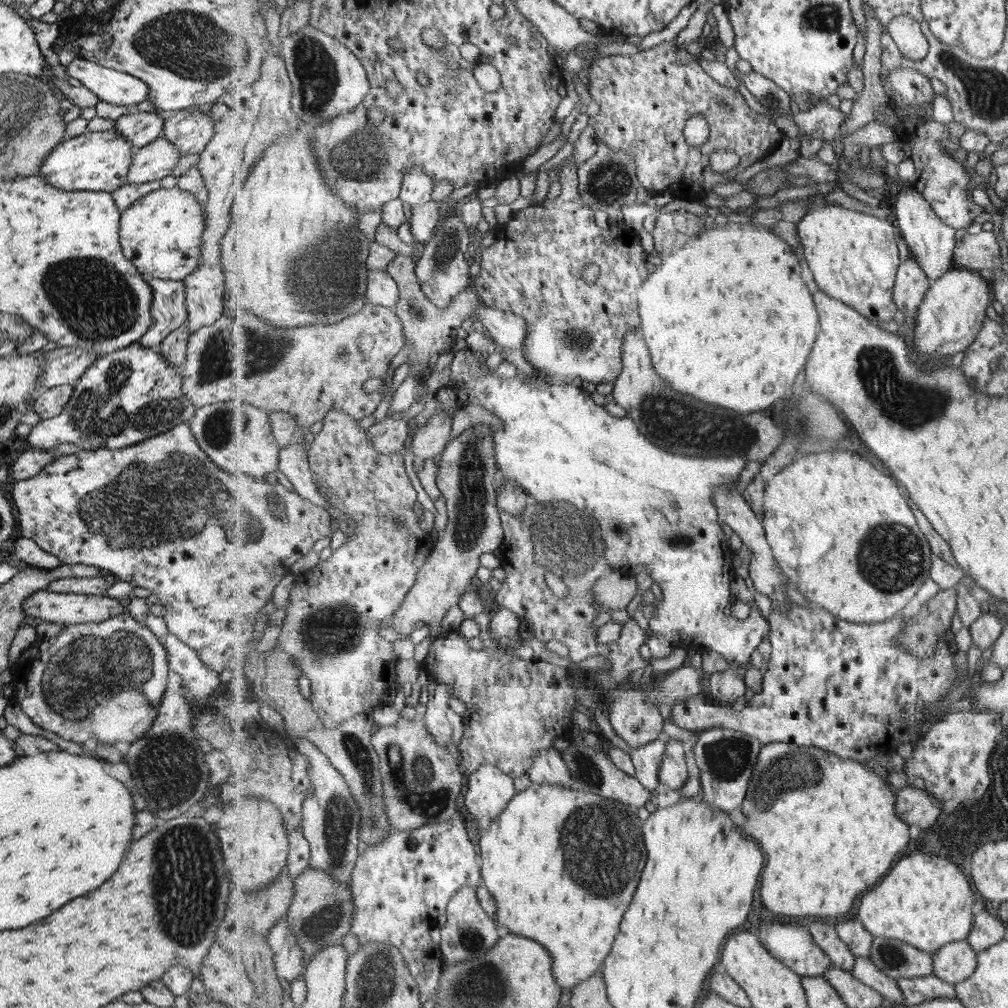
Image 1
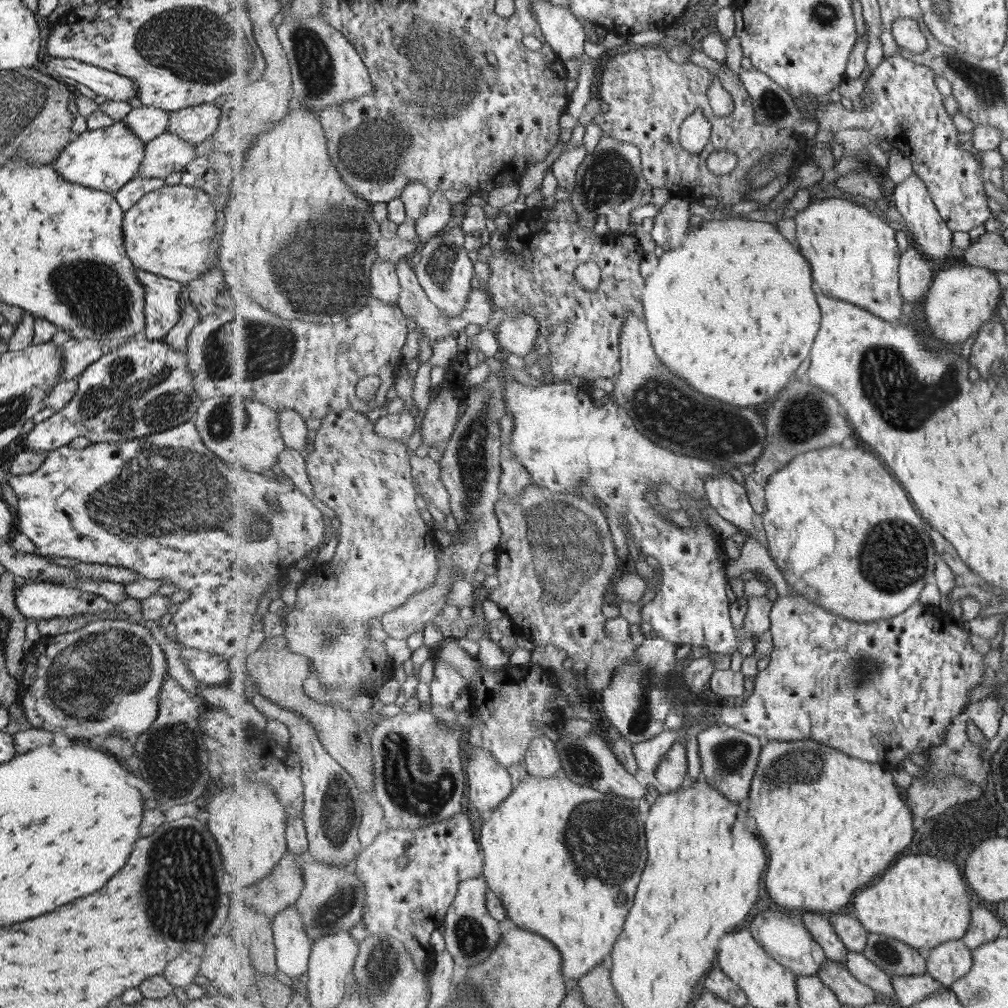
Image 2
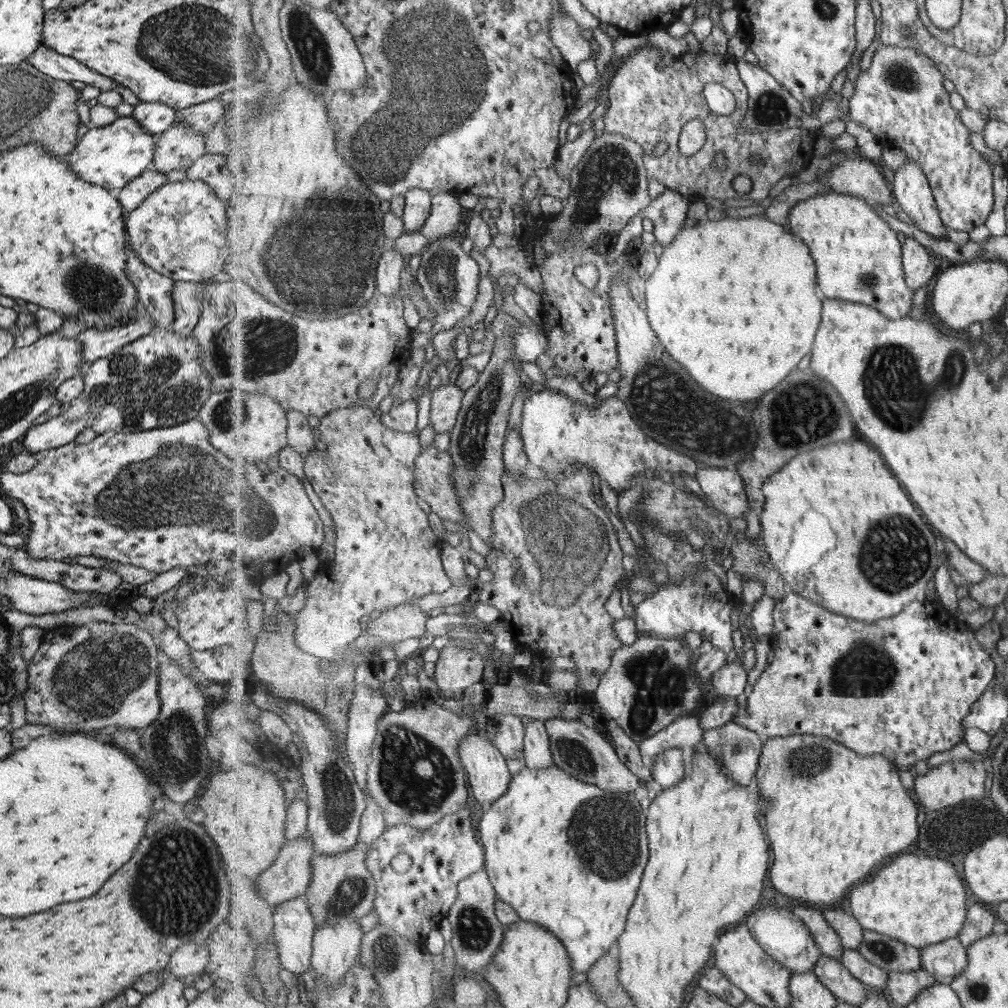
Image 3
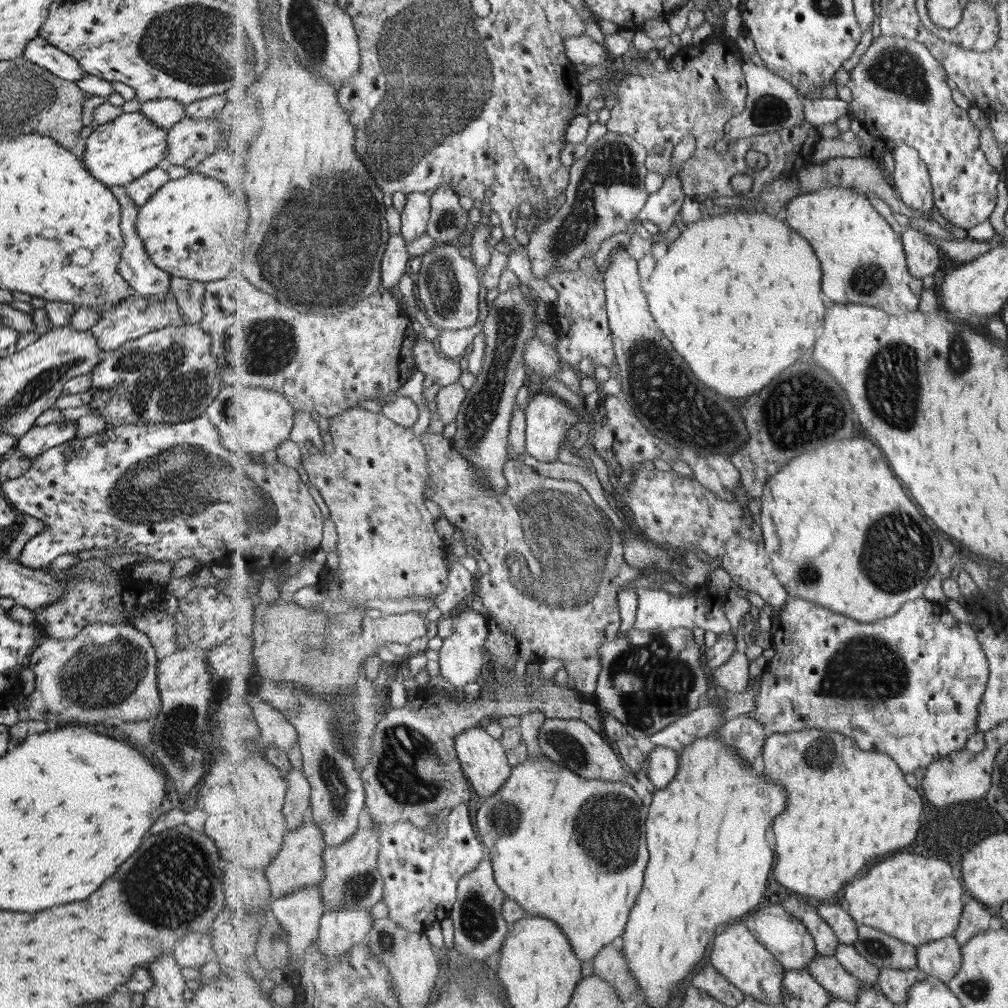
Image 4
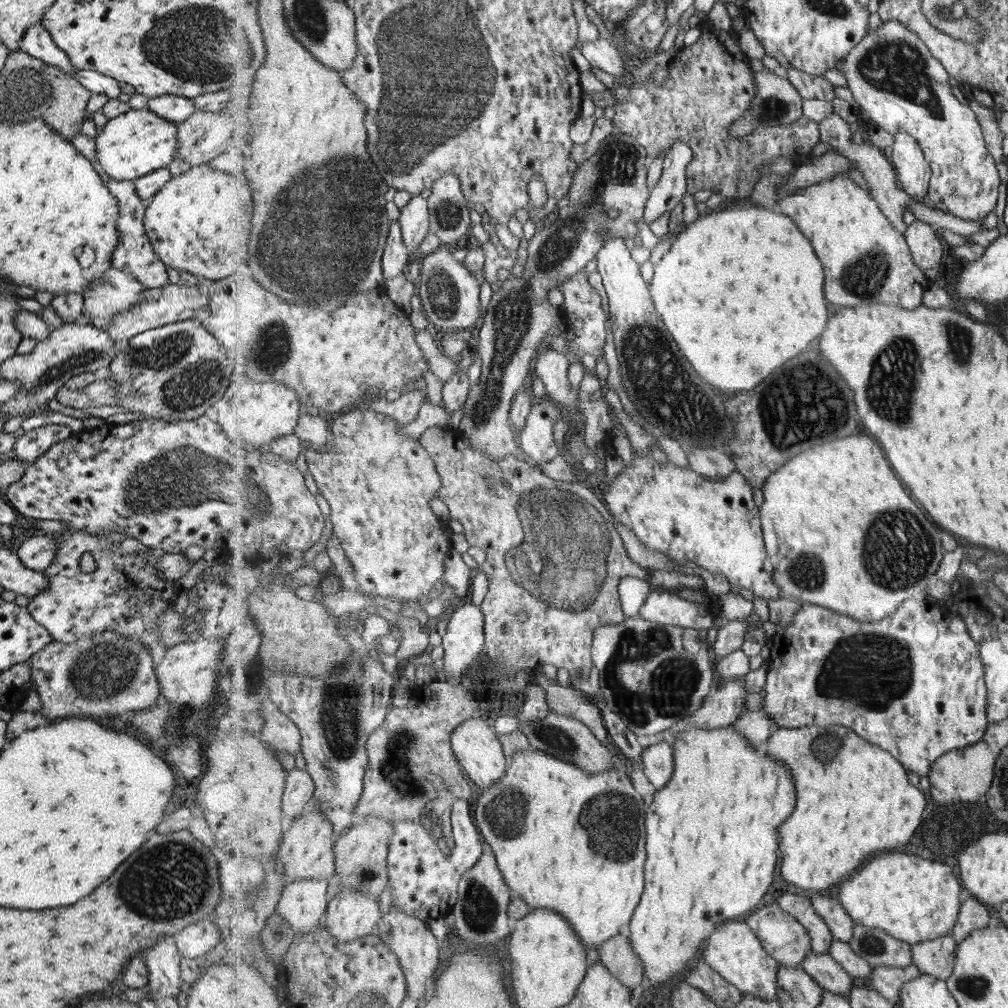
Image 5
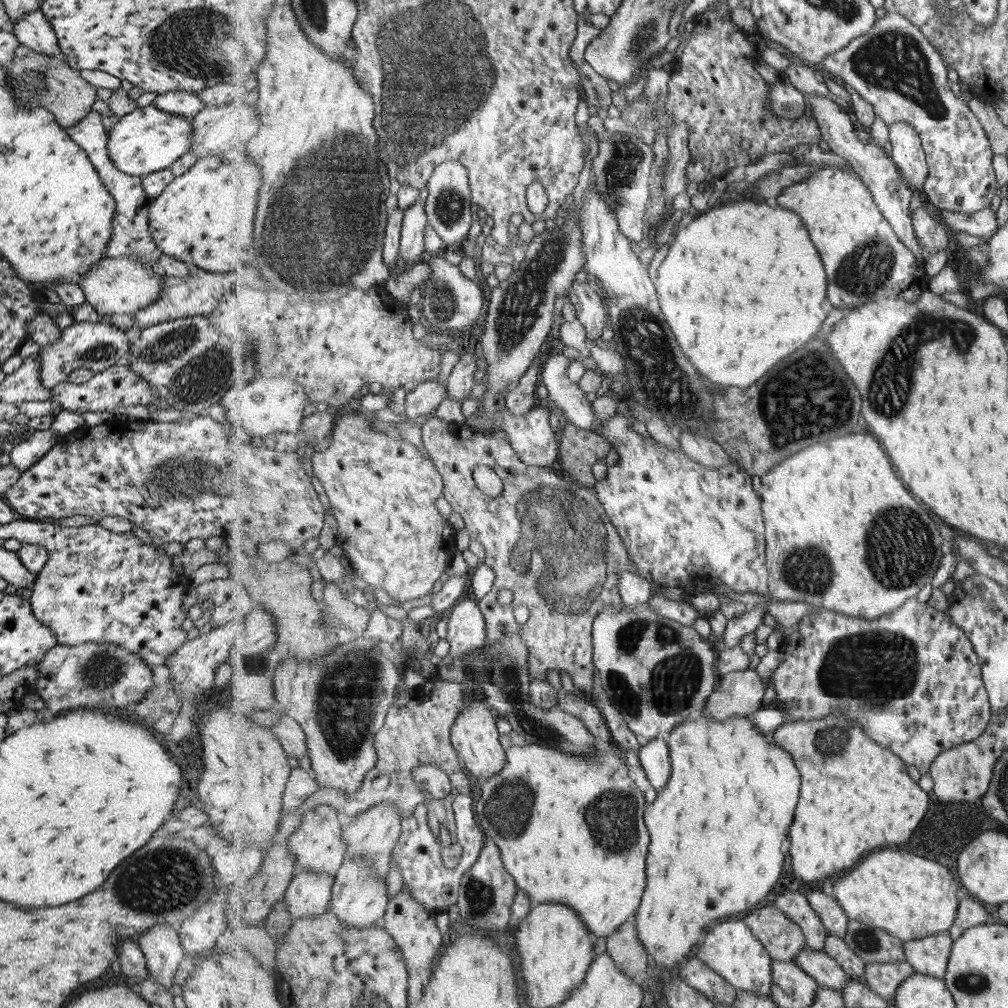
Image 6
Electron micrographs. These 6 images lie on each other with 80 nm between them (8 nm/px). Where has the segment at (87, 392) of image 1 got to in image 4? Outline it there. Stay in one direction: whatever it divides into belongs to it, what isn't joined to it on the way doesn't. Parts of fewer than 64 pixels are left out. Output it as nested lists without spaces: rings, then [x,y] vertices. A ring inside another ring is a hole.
[[[178,322],[121,343],[119,348],[104,355],[98,365],[89,372],[89,380],[91,380],[89,392],[93,399],[88,406],[98,411],[94,417],[103,420],[104,428],[131,424],[139,426],[155,424],[155,422],[177,424],[202,417],[205,408],[221,390],[220,366],[210,353],[210,346],[210,336],[200,329],[198,323],[184,325]],[[116,420],[120,420],[121,425],[115,425],[113,421]],[[65,421],[47,424],[46,426],[31,426],[15,444],[21,453],[20,457],[32,460],[53,446],[69,442],[75,436],[77,422]]]

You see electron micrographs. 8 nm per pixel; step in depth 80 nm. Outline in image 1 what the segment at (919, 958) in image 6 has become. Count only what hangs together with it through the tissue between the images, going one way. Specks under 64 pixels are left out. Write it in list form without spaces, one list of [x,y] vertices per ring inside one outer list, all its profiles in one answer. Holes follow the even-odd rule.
[[[968,940],[949,943],[933,954],[934,975],[956,985],[976,972],[978,958]]]

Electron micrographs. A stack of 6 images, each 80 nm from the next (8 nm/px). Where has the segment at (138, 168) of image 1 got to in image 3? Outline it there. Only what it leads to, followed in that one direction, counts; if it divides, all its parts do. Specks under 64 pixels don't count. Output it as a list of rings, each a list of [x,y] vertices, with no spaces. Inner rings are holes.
[[[169,125],[156,137],[151,169],[167,173],[170,170],[187,170],[194,160],[206,152],[210,134],[201,134],[189,127]]]

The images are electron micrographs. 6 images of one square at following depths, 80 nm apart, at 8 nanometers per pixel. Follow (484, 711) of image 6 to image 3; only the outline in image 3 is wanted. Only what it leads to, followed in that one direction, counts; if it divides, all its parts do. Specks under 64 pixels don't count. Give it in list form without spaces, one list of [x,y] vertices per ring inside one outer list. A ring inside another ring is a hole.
[[[475,731],[469,733],[469,736],[465,737],[460,744],[460,757],[464,759],[465,770],[468,770],[469,784],[473,796],[484,809],[508,792],[513,776],[507,768],[506,756],[491,739],[478,736]]]

